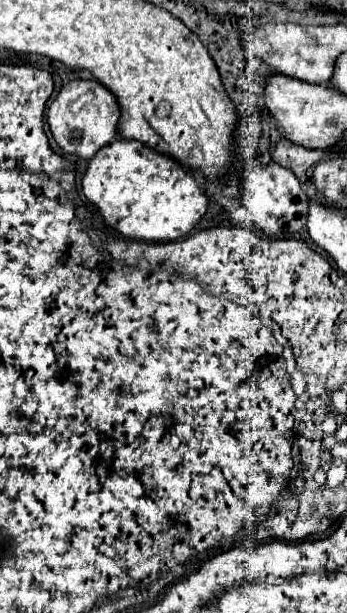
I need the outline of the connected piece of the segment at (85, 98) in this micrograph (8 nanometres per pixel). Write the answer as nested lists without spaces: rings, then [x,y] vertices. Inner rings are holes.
[[[71,81],[63,85],[59,95],[47,109],[47,123],[57,145],[75,157],[91,159],[101,147],[111,143],[119,121],[119,105],[115,97],[99,81]]]

